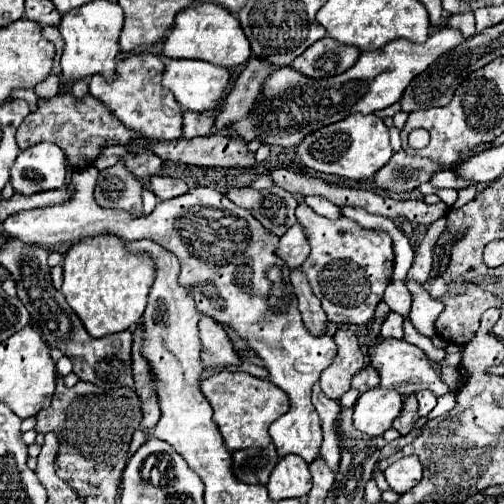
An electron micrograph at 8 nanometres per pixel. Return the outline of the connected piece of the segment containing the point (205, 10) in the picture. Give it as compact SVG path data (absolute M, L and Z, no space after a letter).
M209 1L177 13L175 25L163 43L163 53L173 59L201 59L221 67L235 67L251 57L251 47L239 27L239 19L225 7Z

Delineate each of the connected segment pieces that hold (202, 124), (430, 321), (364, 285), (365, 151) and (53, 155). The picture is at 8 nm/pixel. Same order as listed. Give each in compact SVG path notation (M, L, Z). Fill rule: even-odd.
M185 111L183 113L183 137L193 139L193 137L203 137L211 133L213 127L213 117L205 113L195 113L195 111Z
M405 279L407 287L413 293L413 307L409 313L409 319L413 323L413 327L425 335L425 337L433 337L435 335L435 321L439 317L439 313L443 311L443 303L433 299L423 287L419 287L417 283Z
M299 203L297 221L305 227L311 245L311 255L301 265L301 271L307 275L309 285L329 313L329 319L339 325L369 323L377 303L383 299L385 287L391 282L394 264L391 238L385 233L367 231L347 217L329 221L311 211L307 203ZM343 253L351 253L351 259L345 259Z
M353 113L347 119L341 119L337 123L331 123L327 127L321 127L307 135L297 147L297 157L303 161L305 167L327 173L327 175L339 175L353 181L371 179L375 173L389 163L393 149L389 145L389 133L385 123L375 115L363 115Z
M37 143L19 153L11 169L11 183L15 191L25 195L61 189L67 175L67 157L55 143Z

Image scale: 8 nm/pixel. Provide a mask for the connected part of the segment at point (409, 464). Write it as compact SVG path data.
M415 455L411 457L403 457L399 461L395 461L393 465L389 465L385 469L385 479L389 483L389 487L395 493L405 493L411 487L415 487L421 479L421 463L419 459L415 459Z

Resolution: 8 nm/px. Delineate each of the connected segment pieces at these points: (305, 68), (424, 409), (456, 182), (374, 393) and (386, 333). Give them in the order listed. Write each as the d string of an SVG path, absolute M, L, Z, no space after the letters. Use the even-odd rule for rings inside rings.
M323 37L315 41L311 47L307 47L307 51L299 55L299 59L295 59L293 69L303 73L305 77L325 79L351 69L351 65L355 65L357 59L359 59L357 47L349 47L337 43L331 37Z
M419 391L417 401L419 401L419 415L427 415L437 403L437 399L435 399L435 395L431 391Z
M444 170L437 171L437 175L435 175L435 177L431 177L431 185L433 185L433 187L437 187L437 189L443 189L443 187L463 189L463 187L467 187L469 183L467 183L467 181L463 181L463 179L459 179L457 175L453 175L453 171Z
M375 387L361 393L353 407L353 425L371 437L383 435L403 407L403 395L393 389Z
M390 312L388 318L383 322L381 334L383 337L403 337L403 317L395 312Z

